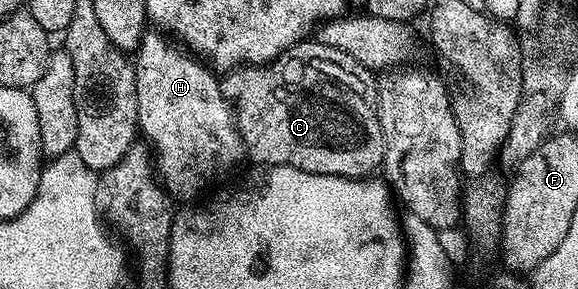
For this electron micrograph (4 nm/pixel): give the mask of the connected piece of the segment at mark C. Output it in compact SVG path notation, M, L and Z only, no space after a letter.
M315 39L298 41L265 65L230 69L220 78L223 95L228 97L237 118L237 130L245 144L248 160L261 167L286 165L319 175L368 178L382 168L385 144L377 114L377 77L344 51L323 47Z

